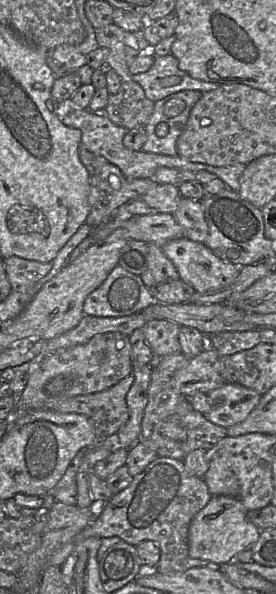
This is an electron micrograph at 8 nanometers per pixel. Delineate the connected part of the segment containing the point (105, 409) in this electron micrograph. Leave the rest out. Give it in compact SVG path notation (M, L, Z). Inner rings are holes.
M131 373L106 390L53 402L46 409L87 416L93 422L96 441L103 442L107 437L116 434L129 420L126 397L134 380L135 377Z

